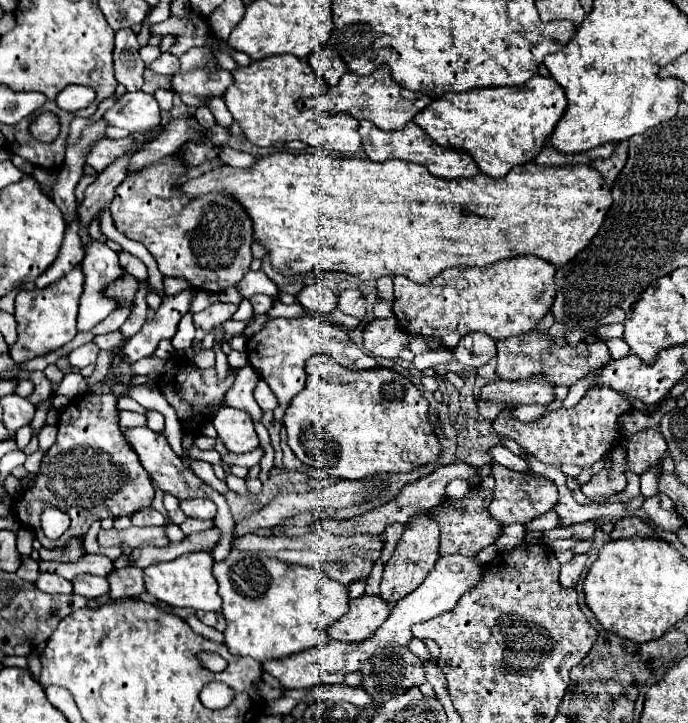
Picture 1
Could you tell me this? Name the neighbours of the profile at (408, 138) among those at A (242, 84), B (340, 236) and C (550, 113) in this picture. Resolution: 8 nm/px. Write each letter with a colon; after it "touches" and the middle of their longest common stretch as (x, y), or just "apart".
A: touches (359, 136)
B: touches (424, 167)
C: touches (446, 146)

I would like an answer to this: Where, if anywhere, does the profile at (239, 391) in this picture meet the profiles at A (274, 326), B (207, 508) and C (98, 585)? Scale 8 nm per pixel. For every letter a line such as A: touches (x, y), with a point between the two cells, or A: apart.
A: touches (254, 370)
B: apart
C: apart

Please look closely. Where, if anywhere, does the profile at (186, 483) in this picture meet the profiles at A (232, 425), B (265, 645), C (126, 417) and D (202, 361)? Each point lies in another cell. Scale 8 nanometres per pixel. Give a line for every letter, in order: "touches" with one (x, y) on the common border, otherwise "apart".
A: apart
B: touches (225, 557)
C: touches (134, 426)
D: apart

